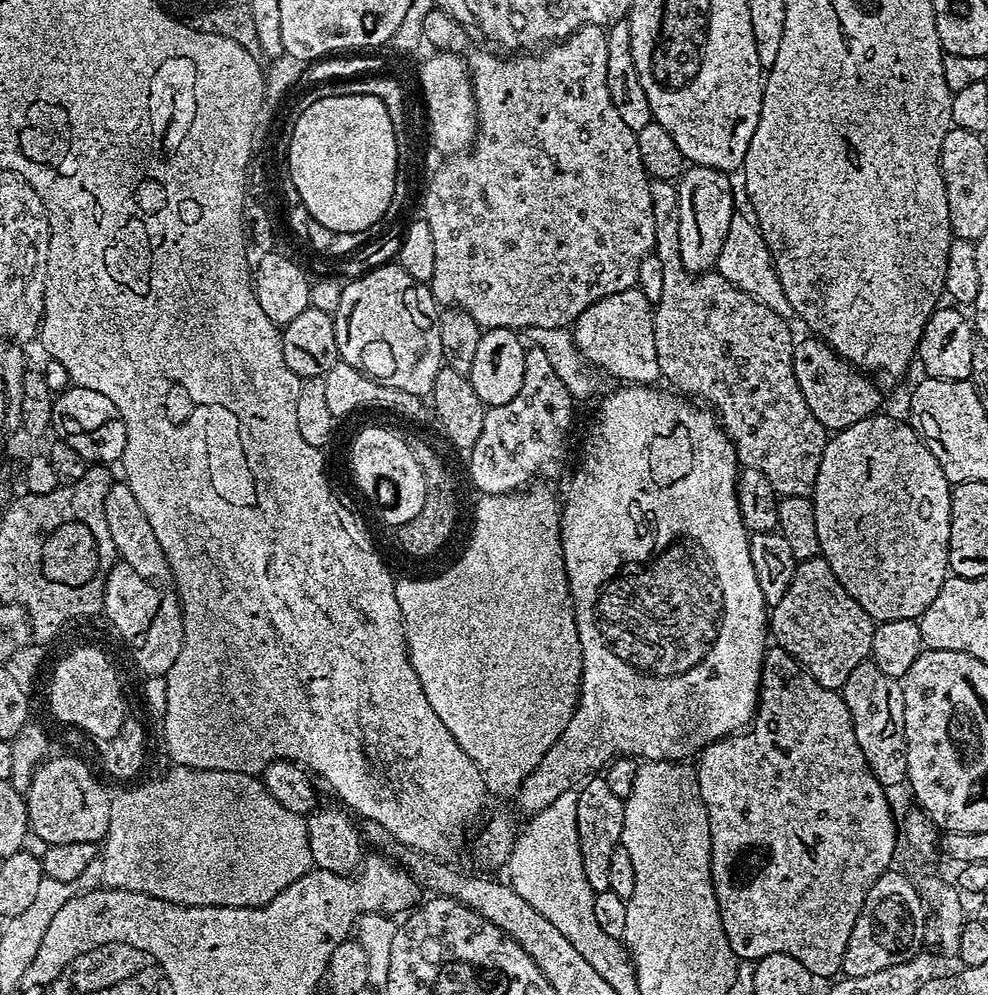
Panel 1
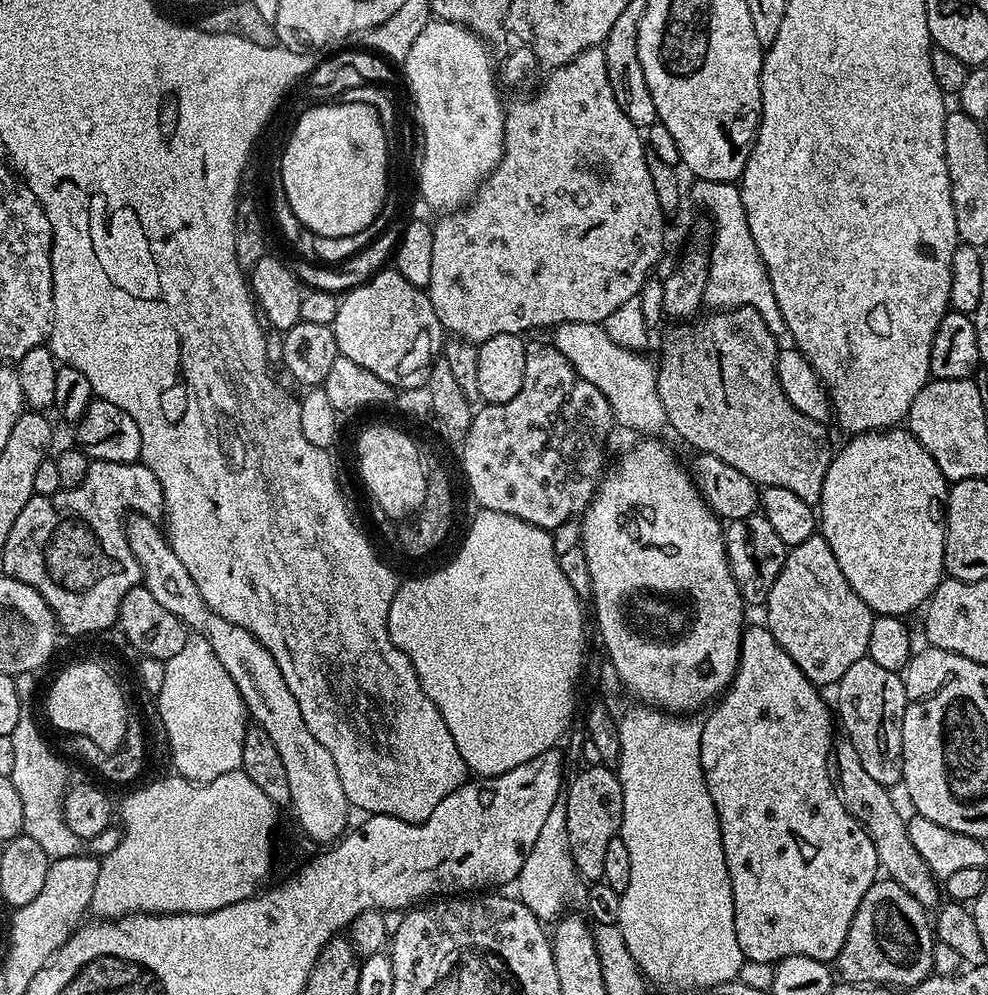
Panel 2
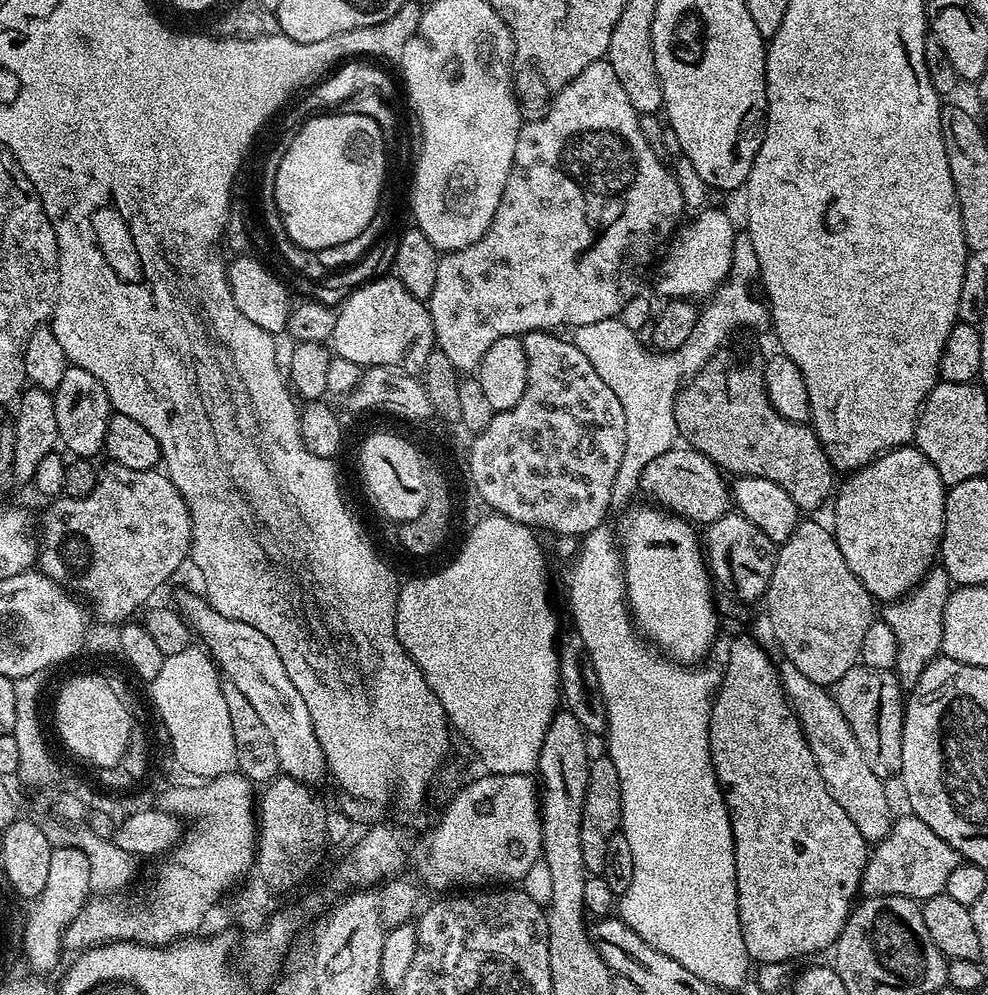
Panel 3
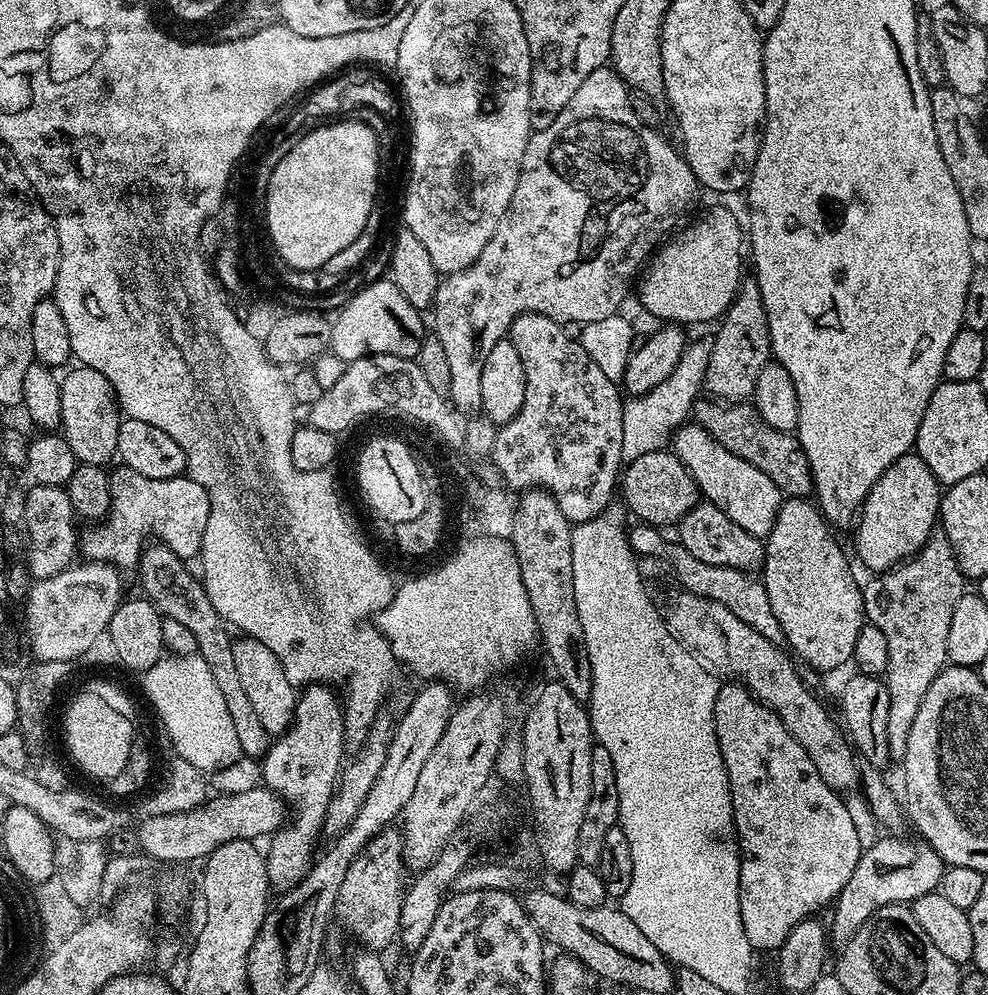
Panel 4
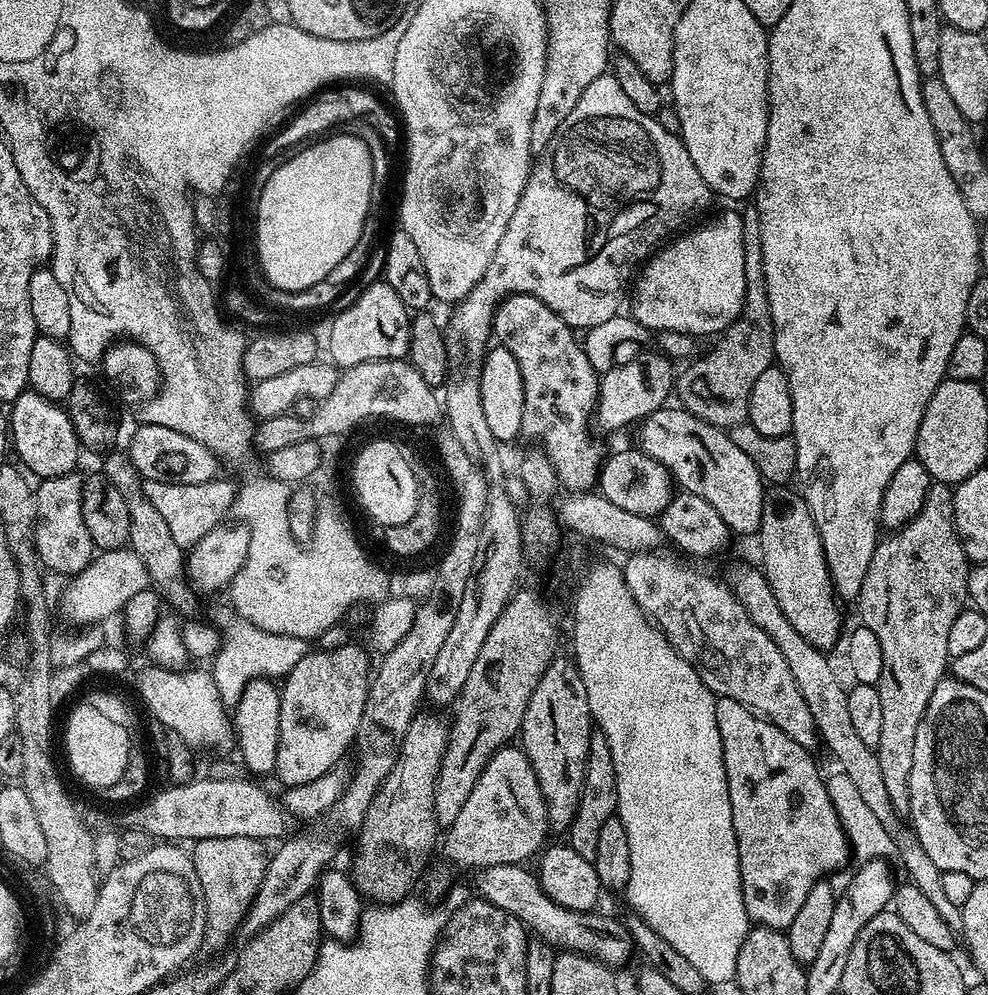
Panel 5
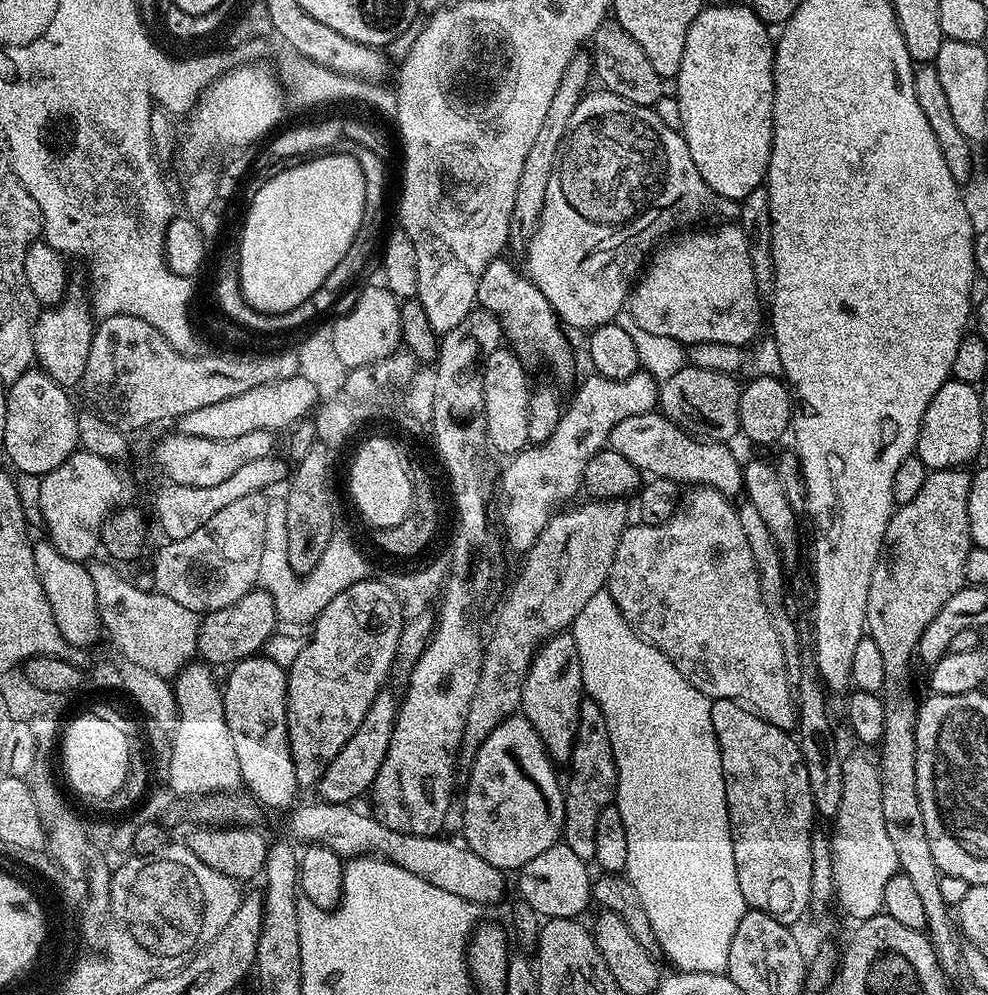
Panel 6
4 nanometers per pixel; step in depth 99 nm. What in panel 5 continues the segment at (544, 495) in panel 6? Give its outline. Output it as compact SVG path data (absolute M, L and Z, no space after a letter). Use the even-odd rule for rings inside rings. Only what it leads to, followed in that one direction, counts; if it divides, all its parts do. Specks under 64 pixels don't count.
M641 351L634 362L618 364L600 376L600 393L596 399L595 427L604 432L616 432L627 424L639 425L640 421L654 414L669 403L668 395L674 392L672 364L660 352Z

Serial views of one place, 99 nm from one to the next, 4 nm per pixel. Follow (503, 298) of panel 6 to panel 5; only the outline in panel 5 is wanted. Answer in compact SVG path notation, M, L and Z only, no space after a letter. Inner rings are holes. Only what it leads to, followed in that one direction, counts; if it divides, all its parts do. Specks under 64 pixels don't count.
M514 294L501 300L496 307L492 319L492 335L499 347L510 350L514 358L518 358L518 370L522 370L522 386L524 387L524 405L522 406L522 430L520 436L528 440L540 440L539 447L548 456L561 485L572 494L588 494L597 487L600 479L602 451L592 444L592 436L588 433L588 424L593 423L596 410L596 399L600 393L600 376L590 366L590 358L586 358L584 345L577 333L546 302L534 298L530 294Z

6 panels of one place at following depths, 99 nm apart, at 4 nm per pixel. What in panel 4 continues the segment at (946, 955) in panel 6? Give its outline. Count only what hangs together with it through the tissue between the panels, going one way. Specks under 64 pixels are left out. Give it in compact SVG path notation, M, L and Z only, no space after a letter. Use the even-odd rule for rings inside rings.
M934 534L913 556L871 579L862 588L864 614L867 623L878 626L886 637L890 657L882 677L890 694L886 734L892 760L900 762L906 754L906 738L910 738L918 706L922 706L930 682L934 682L949 663L950 618L954 618L958 598L966 595L966 578L948 539L942 534Z

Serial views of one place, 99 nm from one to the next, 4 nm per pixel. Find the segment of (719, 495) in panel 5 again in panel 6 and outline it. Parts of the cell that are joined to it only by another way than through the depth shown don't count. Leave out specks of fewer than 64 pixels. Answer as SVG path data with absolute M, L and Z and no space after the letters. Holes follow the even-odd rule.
M659 410L634 414L634 418L618 422L610 430L607 447L622 454L626 462L644 474L677 482L685 480L685 485L713 488L729 498L739 497L744 486L742 460L728 449L727 443L693 438Z

